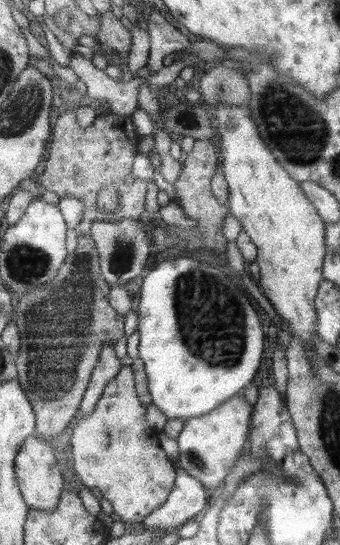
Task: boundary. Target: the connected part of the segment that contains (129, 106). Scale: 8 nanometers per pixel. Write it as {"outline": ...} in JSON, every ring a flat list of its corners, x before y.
{"outline":[[75,51,72,52,69,67,85,83,89,97,102,99,109,104,110,115,130,116,139,108,139,93,146,79,139,77,124,83,113,81,104,70,94,67,90,59]]}

